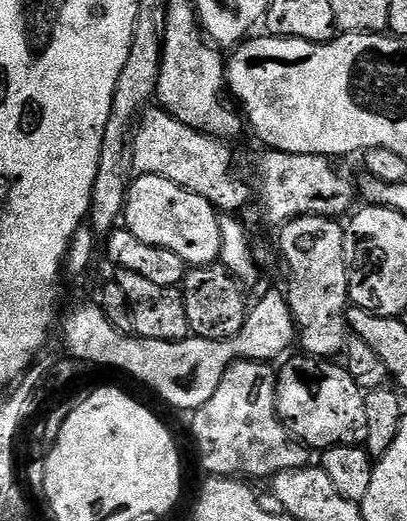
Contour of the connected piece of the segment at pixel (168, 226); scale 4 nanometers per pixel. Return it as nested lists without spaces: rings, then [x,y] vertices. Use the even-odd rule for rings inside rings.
[[[155,174],[135,177],[126,193],[125,229],[140,236],[144,244],[156,244],[176,252],[191,267],[213,266],[221,256],[220,214],[204,196],[180,188]]]

